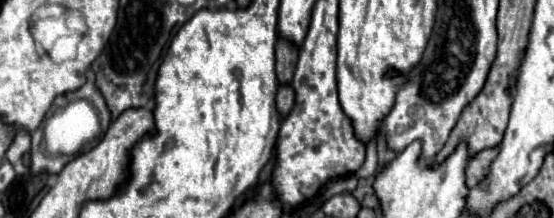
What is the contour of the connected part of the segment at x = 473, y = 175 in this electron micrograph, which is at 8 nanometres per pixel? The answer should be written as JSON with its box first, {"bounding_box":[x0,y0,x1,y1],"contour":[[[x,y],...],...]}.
{"bounding_box":[466,147,498,187],"contour":[[[498,147],[486,149],[486,151],[478,153],[478,155],[468,163],[468,167],[466,167],[466,185],[468,185],[468,187],[474,187],[474,185],[482,179],[482,175],[488,171],[488,167],[490,167],[490,163],[492,163],[492,159],[494,159],[496,153],[498,153]]]}

